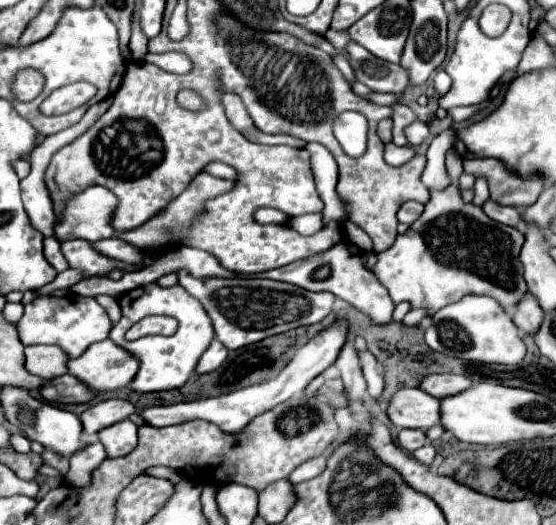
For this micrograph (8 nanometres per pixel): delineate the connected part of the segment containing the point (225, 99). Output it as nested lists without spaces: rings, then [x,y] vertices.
[[[224,94],[222,96],[222,106],[224,106],[226,116],[232,122],[232,126],[252,142],[261,144],[286,144],[286,146],[292,146],[292,148],[304,148],[306,146],[304,140],[298,140],[298,138],[292,138],[292,136],[286,136],[286,134],[270,136],[270,134],[264,134],[264,132],[256,130],[256,126],[250,120],[248,112],[244,110],[244,104],[240,102],[240,98],[236,94]]]

